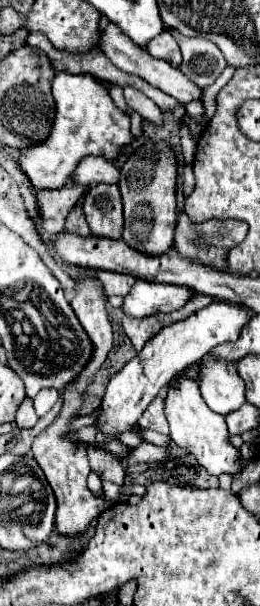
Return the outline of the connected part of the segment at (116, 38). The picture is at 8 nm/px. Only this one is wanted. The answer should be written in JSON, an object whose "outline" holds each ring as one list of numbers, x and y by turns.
{"outline":[[107,25,107,29,103,31,103,41,99,43,99,49,109,57,109,61,111,61,117,69,145,79,149,85,153,85,153,87,161,89,163,93,175,97,179,103,187,105,187,103,191,103,191,101,203,101,203,89,201,89,201,87,197,87,187,75,183,75,179,69,171,67,167,61,155,59,155,57,151,57,151,55,149,55,147,51,143,51,143,49,135,49,135,45,131,45,131,41,127,41,127,37,123,37,123,35,119,33,119,27,117,27,117,25]]}

